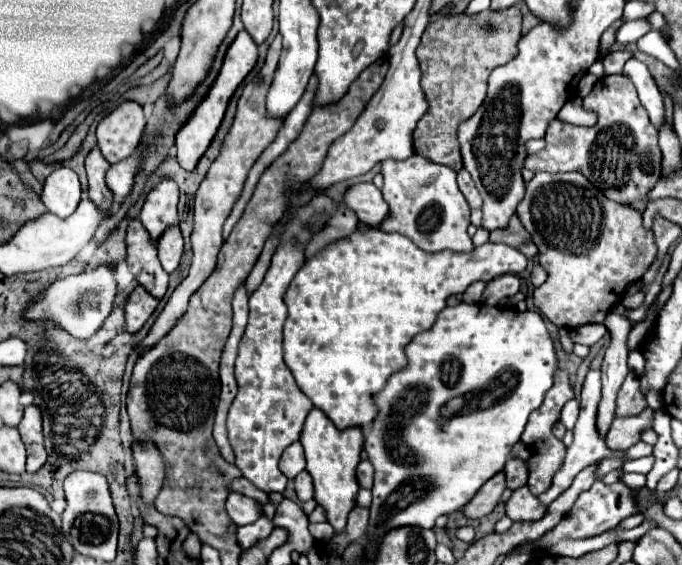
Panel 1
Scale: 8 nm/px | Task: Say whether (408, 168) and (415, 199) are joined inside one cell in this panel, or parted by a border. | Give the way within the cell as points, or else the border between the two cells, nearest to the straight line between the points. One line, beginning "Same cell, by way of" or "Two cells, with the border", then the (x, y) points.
Same cell, by way of (411, 182)

